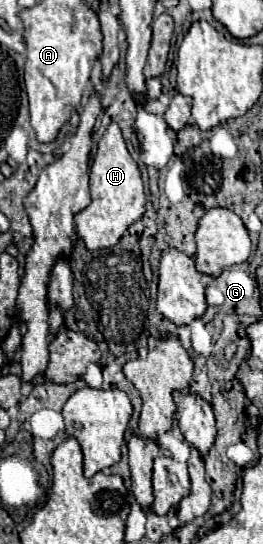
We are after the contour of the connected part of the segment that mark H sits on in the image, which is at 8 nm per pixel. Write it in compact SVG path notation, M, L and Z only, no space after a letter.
M111 124L103 134L103 138L99 140L97 154L89 168L89 178L91 178L91 204L75 216L77 236L85 240L85 246L89 250L111 248L115 246L115 242L119 242L125 230L133 222L137 222L145 212L145 192L141 172L137 162L127 152L121 128L117 124Z

